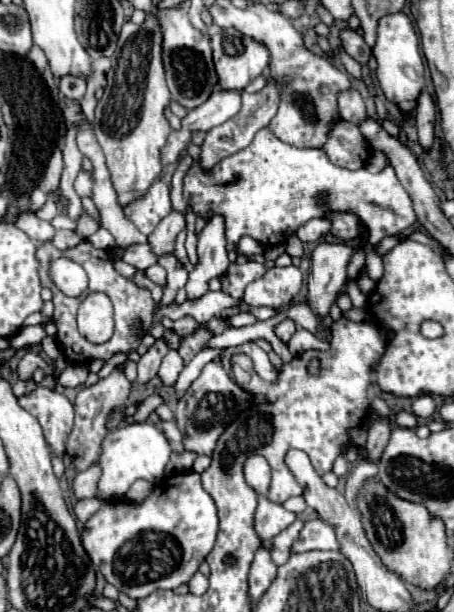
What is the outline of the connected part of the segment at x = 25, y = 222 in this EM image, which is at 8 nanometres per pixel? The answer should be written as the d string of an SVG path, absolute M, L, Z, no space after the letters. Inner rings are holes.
M21 213L17 219L17 227L37 243L47 243L55 237L55 227L47 221L41 221L33 213Z

